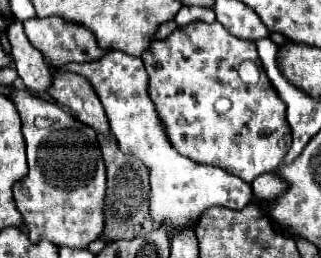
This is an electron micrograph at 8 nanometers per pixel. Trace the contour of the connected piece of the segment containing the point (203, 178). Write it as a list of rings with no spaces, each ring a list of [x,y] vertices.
[[[109,50],[97,62],[85,64],[69,64],[63,66],[61,72],[75,72],[87,78],[99,96],[105,114],[111,124],[111,134],[117,138],[117,144],[123,154],[133,154],[133,158],[141,160],[149,172],[149,210],[153,220],[167,220],[169,236],[177,234],[185,222],[197,224],[201,214],[209,206],[223,206],[231,210],[241,210],[253,200],[253,190],[241,178],[221,170],[217,166],[201,166],[173,150],[165,126],[161,126],[161,118],[157,118],[157,110],[153,102],[149,102],[149,76],[145,74],[141,58],[129,56],[119,50]]]

